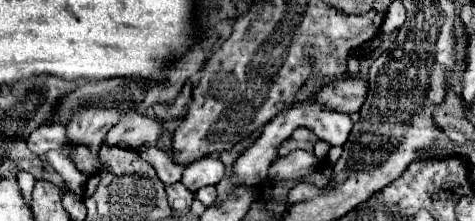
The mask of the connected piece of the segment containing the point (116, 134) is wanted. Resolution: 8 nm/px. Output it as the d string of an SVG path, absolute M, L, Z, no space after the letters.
M138 112L124 114L124 118L106 134L106 144L118 144L122 140L134 146L152 144L162 138L162 132L164 132L164 126L154 118L142 116Z

